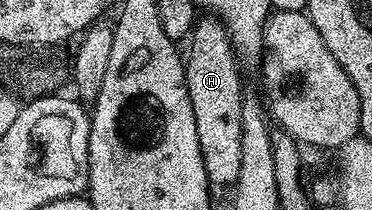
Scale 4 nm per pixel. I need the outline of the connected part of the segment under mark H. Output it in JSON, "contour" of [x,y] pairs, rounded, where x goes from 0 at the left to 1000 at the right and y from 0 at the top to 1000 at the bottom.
{"contour":[[[543,76],[522,110],[505,181],[511,224],[495,238],[495,310],[500,319],[500,414],[516,476],[516,533],[527,548],[527,648],[538,648],[538,724],[548,743],[548,800],[559,857],[578,910],[626,890],[645,838],[645,629],[651,557],[645,552],[645,476],[656,376],[640,357],[642,290],[634,281],[618,210],[605,124],[573,76]]]}

